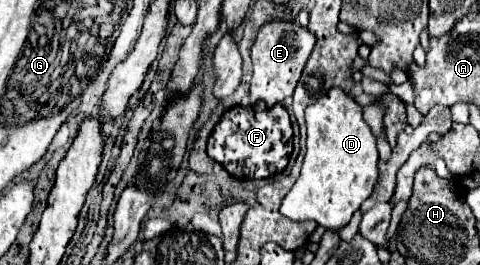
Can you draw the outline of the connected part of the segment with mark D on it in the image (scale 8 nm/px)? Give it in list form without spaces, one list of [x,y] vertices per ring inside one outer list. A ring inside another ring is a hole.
[[[329,90],[319,102],[307,106],[307,152],[301,166],[301,176],[297,178],[291,192],[283,198],[279,212],[289,220],[313,220],[327,230],[339,230],[349,224],[351,216],[359,210],[359,206],[371,196],[373,186],[377,184],[377,146],[371,128],[363,120],[363,108],[341,90]]]

